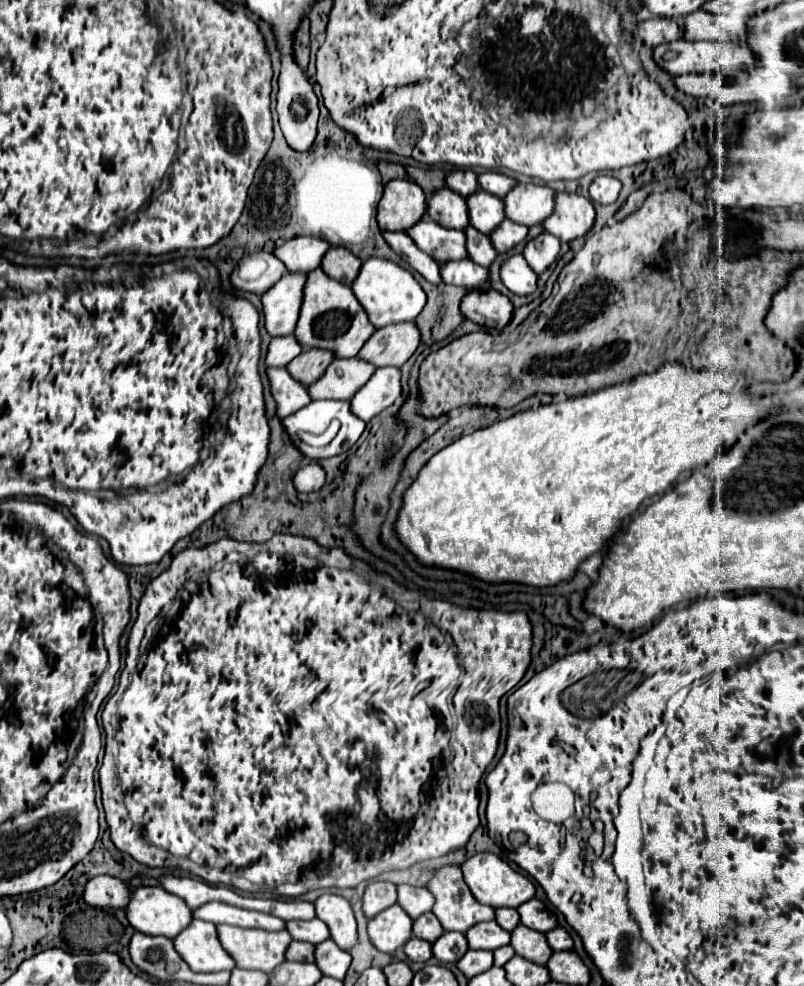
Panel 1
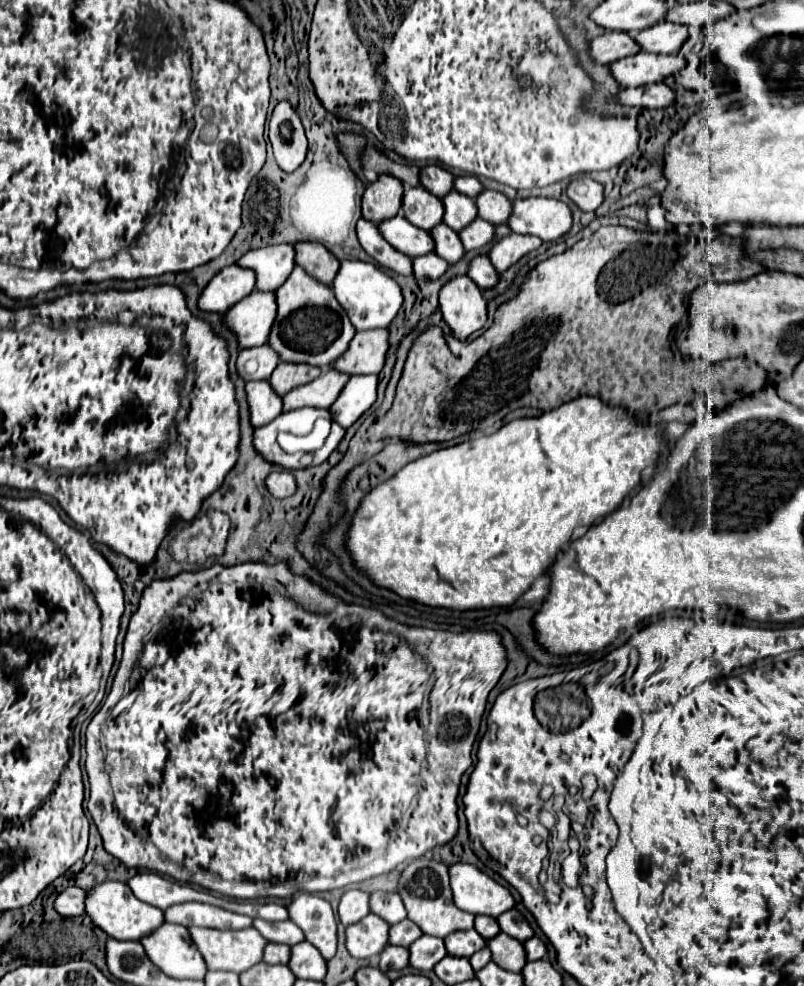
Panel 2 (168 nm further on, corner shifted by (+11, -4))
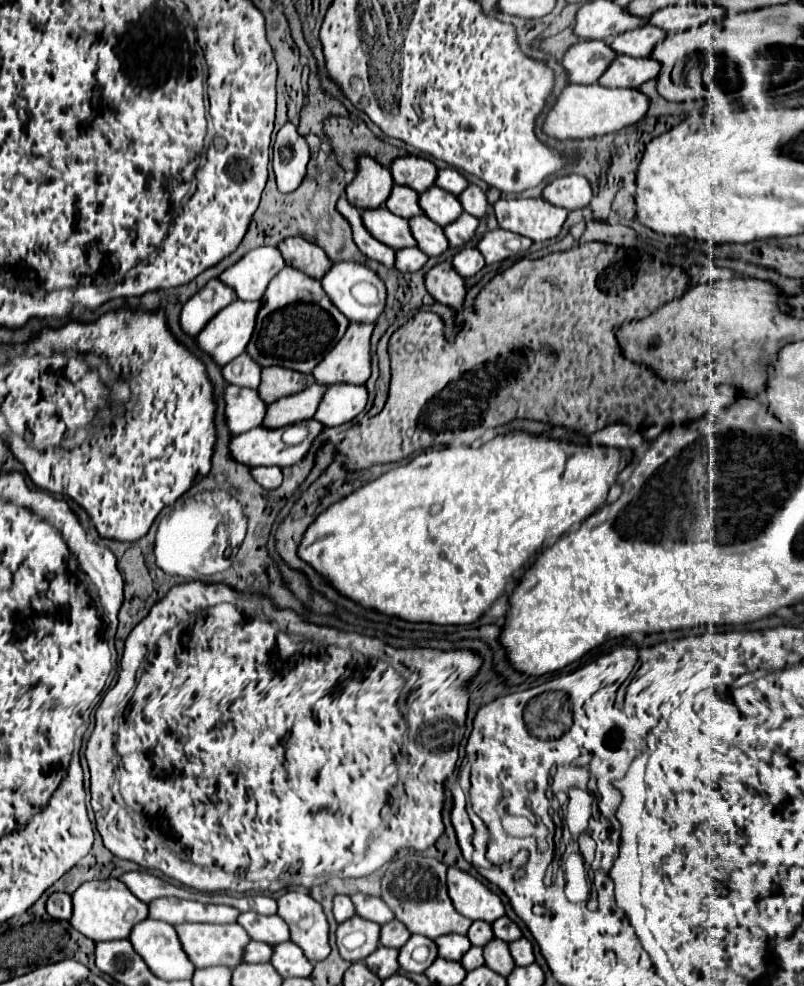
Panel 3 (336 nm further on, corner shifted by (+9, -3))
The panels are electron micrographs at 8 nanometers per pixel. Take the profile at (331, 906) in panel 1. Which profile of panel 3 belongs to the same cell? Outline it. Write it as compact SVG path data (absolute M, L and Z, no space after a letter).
M287 892L277 900L277 904L279 904L277 914L289 924L291 940L303 948L303 952L309 960L313 960L313 962L325 960L325 956L329 956L329 952L331 952L331 946L329 946L329 922L323 912L323 906L305 892Z

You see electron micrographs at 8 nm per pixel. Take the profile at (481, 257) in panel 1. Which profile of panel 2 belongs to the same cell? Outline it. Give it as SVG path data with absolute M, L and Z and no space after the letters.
M437 225L429 231L433 243L435 243L435 255L443 257L447 263L457 263L463 257L463 245L459 245L459 235L453 229L447 229L447 225Z

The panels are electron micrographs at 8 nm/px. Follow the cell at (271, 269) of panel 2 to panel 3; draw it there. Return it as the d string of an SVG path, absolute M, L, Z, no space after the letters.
M261 246L247 252L219 278L235 288L239 300L261 300L269 282L285 268L285 260L275 246Z

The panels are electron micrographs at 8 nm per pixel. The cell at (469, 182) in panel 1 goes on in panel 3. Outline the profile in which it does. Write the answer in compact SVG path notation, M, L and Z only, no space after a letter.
M415 156L397 158L391 164L391 174L393 174L395 184L409 186L409 188L417 190L419 194L429 190L431 186L435 186L437 172L439 170L437 170L437 166L431 160L415 158Z

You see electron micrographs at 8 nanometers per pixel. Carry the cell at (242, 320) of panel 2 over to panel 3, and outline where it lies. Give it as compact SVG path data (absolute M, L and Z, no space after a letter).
M235 300L233 304L225 306L199 332L197 336L199 348L211 354L219 366L225 366L233 358L243 354L253 336L259 308L261 302L243 302L243 300Z

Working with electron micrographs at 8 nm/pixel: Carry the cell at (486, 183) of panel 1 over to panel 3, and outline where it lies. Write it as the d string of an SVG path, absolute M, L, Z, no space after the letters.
M455 168L439 170L439 176L437 176L437 182L435 182L435 184L437 184L439 188L455 194L455 196L459 196L459 194L469 186L467 178L465 178L461 172L457 172Z

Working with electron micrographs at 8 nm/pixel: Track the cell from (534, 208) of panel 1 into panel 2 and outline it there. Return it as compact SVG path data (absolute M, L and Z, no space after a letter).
M481 191L475 197L475 205L477 205L477 215L493 225L501 225L507 221L507 217L511 215L511 201L497 193L497 191Z

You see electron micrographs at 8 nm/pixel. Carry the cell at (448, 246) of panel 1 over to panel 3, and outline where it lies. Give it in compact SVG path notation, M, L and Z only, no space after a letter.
M385 206L377 210L363 210L363 222L371 236L391 246L393 250L417 246L413 234L409 232L409 222L397 214L391 214Z

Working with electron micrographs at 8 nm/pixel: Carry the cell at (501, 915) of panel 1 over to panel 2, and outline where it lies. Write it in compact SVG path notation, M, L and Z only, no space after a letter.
M475 917L475 931L485 939L493 939L501 929L499 929L499 923L497 919L491 919L491 917Z

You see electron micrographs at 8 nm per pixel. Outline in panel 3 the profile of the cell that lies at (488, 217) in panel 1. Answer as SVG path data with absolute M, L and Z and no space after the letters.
M429 188L427 192L421 194L419 204L425 212L427 218L431 218L433 222L437 222L439 226L447 226L453 220L457 220L457 216L463 214L461 202L457 200L457 196L453 196L451 192L445 192L443 188Z

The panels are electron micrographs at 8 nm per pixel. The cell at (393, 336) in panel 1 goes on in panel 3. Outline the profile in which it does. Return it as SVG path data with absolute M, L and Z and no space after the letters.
M351 322L345 336L337 342L313 370L317 384L365 384L371 376L371 334L373 324Z

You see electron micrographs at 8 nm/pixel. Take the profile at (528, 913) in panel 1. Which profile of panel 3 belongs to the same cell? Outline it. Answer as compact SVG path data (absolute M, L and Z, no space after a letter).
M503 916L499 920L493 922L493 932L495 932L495 938L499 940L505 940L505 942L513 942L517 938L521 938L521 930L519 926L509 918L509 916Z

